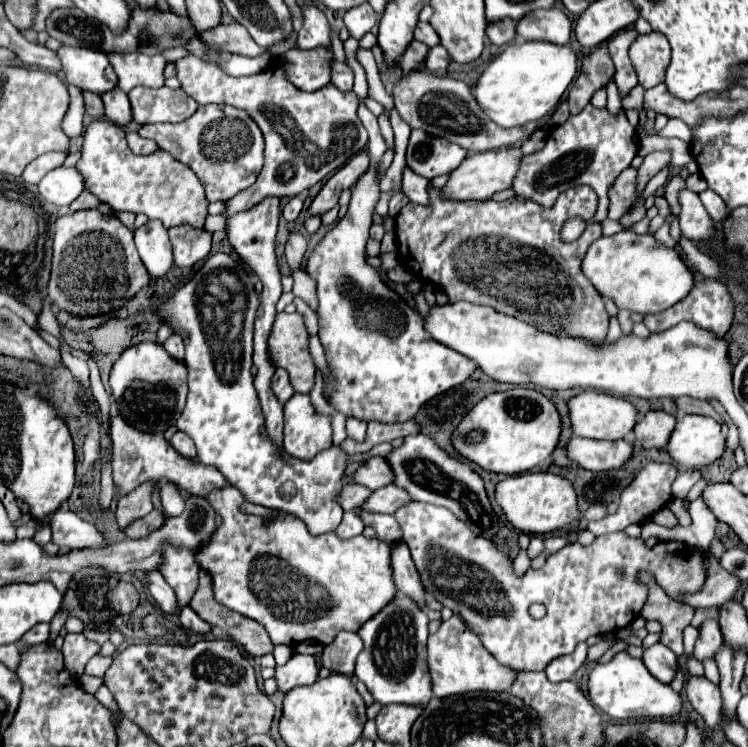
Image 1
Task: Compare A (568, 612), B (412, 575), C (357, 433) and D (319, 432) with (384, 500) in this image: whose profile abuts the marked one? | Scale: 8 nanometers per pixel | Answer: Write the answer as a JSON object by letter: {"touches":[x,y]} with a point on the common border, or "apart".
{"A":{"touches":[402,506]},"B":"apart","C":"apart","D":"apart"}

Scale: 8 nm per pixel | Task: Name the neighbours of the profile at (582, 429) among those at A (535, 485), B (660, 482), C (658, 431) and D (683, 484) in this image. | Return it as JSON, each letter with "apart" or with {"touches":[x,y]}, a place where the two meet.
{"A":"apart","B":"apart","C":{"touches":[635,426]},"D":"apart"}

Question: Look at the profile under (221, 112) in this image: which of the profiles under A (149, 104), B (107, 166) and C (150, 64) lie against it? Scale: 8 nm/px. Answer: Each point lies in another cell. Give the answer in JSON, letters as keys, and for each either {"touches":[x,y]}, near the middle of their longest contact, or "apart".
{"A":{"touches":[169,122]},"B":{"touches":[190,169]},"C":"apart"}

